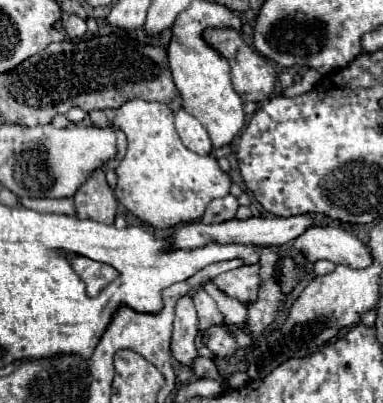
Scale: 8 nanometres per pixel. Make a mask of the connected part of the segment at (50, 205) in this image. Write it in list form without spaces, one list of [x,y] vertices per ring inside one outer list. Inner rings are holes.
[[[19,197],[21,205],[39,213],[63,213],[63,215],[75,215],[73,199],[23,199]]]

